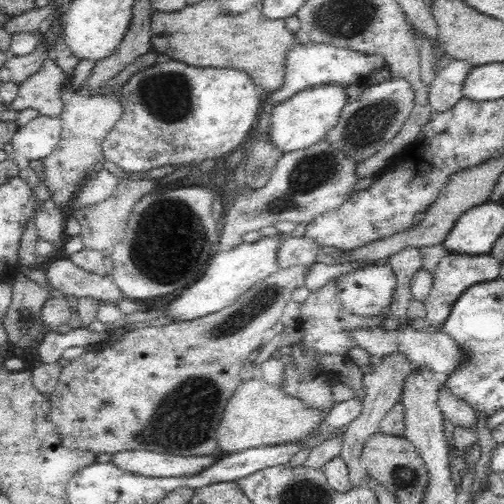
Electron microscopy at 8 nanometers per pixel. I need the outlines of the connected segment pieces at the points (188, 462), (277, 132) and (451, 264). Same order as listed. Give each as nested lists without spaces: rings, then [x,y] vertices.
[[[132,450],[116,453],[111,462],[124,473],[152,478],[176,478],[194,476],[216,464],[221,456],[220,452],[208,456],[176,456]]]
[[[319,84],[298,92],[292,98],[276,104],[272,110],[267,133],[270,141],[283,153],[302,150],[322,141],[326,132],[330,132],[336,126],[340,112],[347,102],[346,87],[338,84]]]
[[[446,252],[433,274],[434,278],[430,296],[426,298],[425,310],[427,314],[425,320],[427,326],[443,326],[446,320],[448,320],[451,308],[456,300],[459,299],[459,296],[472,285],[498,279],[500,277],[500,266],[501,264],[490,254],[470,256],[468,254]]]

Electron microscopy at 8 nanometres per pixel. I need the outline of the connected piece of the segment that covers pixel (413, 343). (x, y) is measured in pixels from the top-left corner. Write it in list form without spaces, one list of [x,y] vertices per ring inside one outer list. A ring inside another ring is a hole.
[[[410,326],[406,329],[386,331],[384,328],[364,329],[359,327],[356,331],[348,333],[352,341],[356,341],[356,346],[367,350],[372,358],[381,358],[388,353],[400,352],[406,355],[415,366],[426,366],[430,370],[439,373],[441,377],[448,377],[462,362],[464,351],[462,347],[446,332],[430,333],[423,330],[413,330]]]

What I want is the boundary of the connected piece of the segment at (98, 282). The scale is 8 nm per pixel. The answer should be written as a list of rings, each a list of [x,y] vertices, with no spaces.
[[[70,258],[54,260],[46,268],[47,282],[63,294],[79,299],[90,297],[118,307],[122,291],[110,275],[100,276],[78,268]]]

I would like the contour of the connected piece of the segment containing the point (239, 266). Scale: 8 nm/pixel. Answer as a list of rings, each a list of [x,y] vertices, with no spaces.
[[[280,233],[268,236],[268,238],[262,237],[258,242],[252,244],[238,244],[236,248],[232,248],[228,252],[215,251],[202,270],[200,278],[190,286],[186,286],[182,293],[165,308],[168,311],[167,317],[174,319],[175,322],[192,321],[230,306],[246,290],[250,290],[258,280],[264,280],[266,276],[280,270],[281,266],[278,265],[277,255],[281,243],[286,238],[288,235],[284,236]]]

